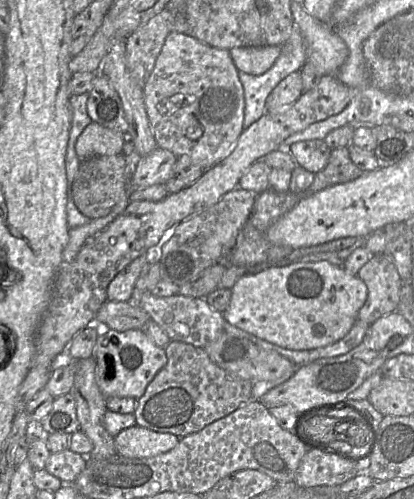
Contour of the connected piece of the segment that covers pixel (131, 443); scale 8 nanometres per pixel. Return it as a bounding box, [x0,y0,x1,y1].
[114,425,179,458]

